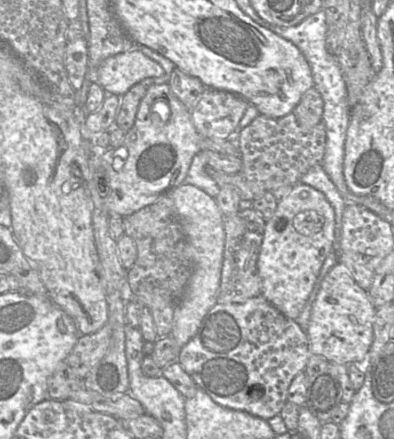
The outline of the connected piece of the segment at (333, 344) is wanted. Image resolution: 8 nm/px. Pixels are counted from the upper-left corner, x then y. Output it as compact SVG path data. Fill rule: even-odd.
M337 262L324 277L312 306L307 329L311 353L335 364L365 363L374 338L375 314L368 291L355 282L344 264Z

